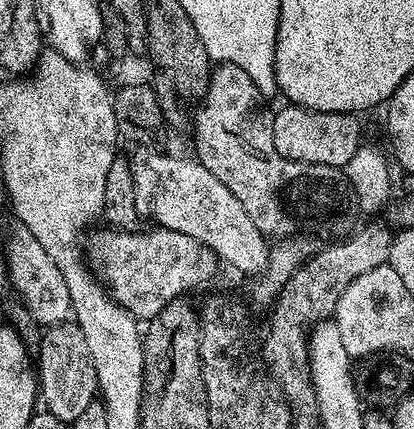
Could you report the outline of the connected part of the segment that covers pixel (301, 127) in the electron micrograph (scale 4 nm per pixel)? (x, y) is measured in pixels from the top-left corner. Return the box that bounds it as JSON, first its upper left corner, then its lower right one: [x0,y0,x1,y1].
[271,105,361,169]

